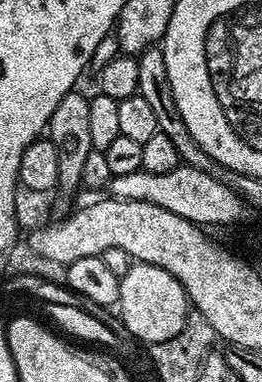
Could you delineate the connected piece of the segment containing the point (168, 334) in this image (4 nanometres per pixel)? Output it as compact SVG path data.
M134 263L120 279L116 313L134 341L146 341L145 344L151 346L172 339L172 335L180 335L188 316L188 298L184 287L175 277L168 275L168 271L155 265Z

